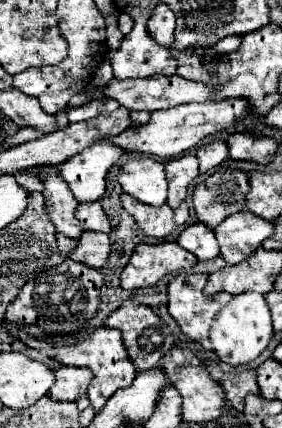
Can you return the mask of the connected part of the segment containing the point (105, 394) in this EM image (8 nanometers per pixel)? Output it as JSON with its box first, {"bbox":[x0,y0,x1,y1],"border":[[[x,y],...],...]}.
{"bbox":[16,328,136,412],"border":[[[98,328],[94,330],[94,334],[82,342],[76,342],[72,346],[48,346],[48,344],[40,344],[36,342],[34,336],[26,334],[26,332],[18,332],[16,338],[20,338],[26,346],[40,350],[44,356],[50,356],[54,360],[58,360],[64,366],[78,366],[78,368],[88,368],[94,374],[94,380],[88,388],[88,398],[90,404],[94,408],[94,412],[100,412],[102,406],[106,404],[106,400],[120,388],[126,388],[132,384],[134,376],[136,376],[136,368],[132,364],[132,360],[126,356],[126,346],[122,344],[122,336],[118,330],[114,328]]]}

